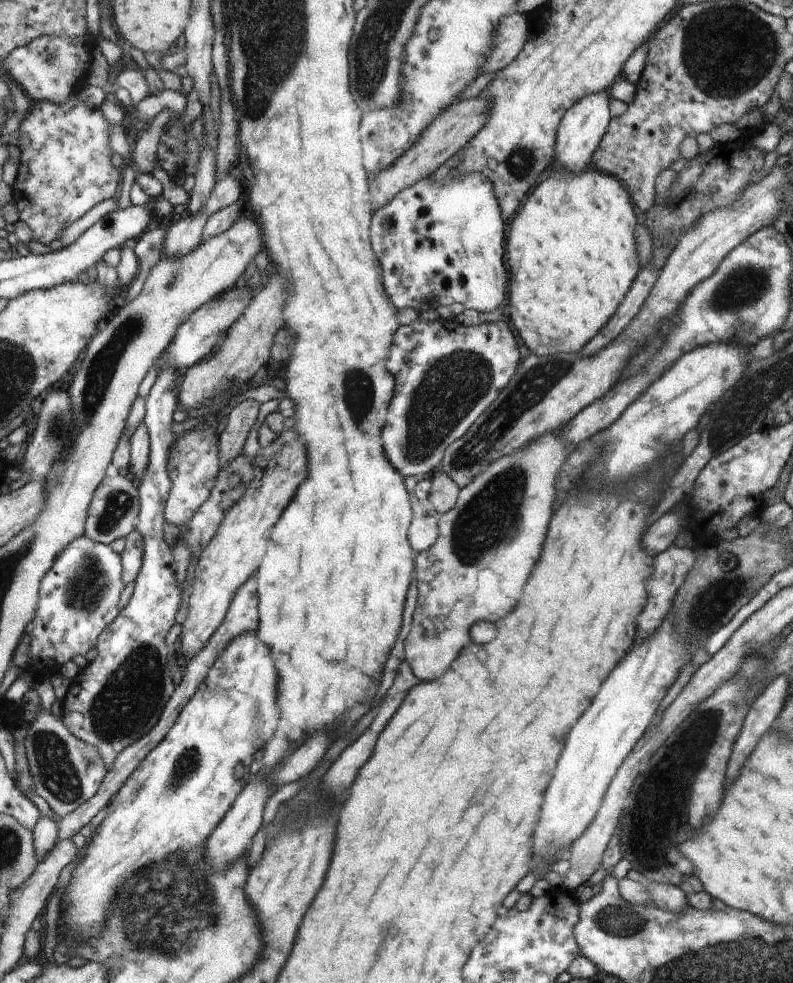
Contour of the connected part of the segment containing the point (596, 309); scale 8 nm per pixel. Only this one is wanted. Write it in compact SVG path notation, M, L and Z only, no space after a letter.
M588 168L582 174L549 172L548 180L528 196L519 214L509 223L507 248L511 299L508 300L506 319L532 354L576 354L611 322L634 286L632 280L638 272L634 226L636 216L626 190L610 174L594 168Z

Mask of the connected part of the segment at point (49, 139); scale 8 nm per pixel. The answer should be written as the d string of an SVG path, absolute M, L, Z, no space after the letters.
M79 93L64 104L37 101L32 111L21 118L19 129L19 148L21 159L19 172L13 190L15 204L19 209L20 219L33 230L35 240L44 244L52 244L61 232L94 210L100 202L120 197L124 188L124 172L120 166L114 166L114 148L112 148L112 132L114 124L106 118L106 114L98 108L92 108Z

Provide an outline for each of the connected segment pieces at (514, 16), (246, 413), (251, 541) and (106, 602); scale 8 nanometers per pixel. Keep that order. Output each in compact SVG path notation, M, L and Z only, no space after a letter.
M512 10L503 16L496 32L495 43L488 52L487 62L480 75L506 68L520 54L529 33L529 20L526 16L517 10Z
M247 399L238 403L229 414L226 430L221 434L220 464L228 468L243 453L245 441L258 418L260 403Z
M290 428L277 436L272 444L261 448L253 459L255 474L252 488L248 488L248 496L244 496L244 500L240 500L240 504L228 513L219 534L201 554L195 570L189 613L180 635L182 652L190 659L203 652L208 643L215 638L215 634L227 619L228 612L231 611L236 595L244 583L259 570L260 563L267 554L271 531L282 518L284 508L294 496L298 484L306 478L304 454L304 444L296 438L296 434Z
M80 536L76 538L72 544L68 544L68 548L56 560L55 567L46 575L41 586L40 606L38 614L34 622L28 628L27 633L31 636L31 655L28 671L36 682L42 682L39 677L54 677L56 672L56 664L40 664L43 660L57 660L60 666L64 666L66 662L74 660L80 654L85 655L93 648L97 648L100 637L122 614L119 610L120 596L126 590L126 582L124 582L124 564L123 554L116 552L112 546L100 543L90 536Z

